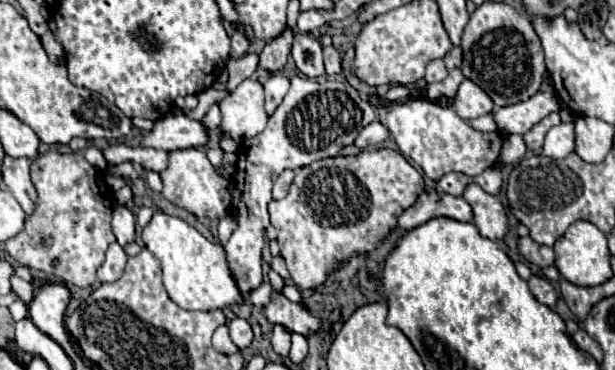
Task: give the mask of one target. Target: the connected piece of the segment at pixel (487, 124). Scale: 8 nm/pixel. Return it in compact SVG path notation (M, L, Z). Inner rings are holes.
M483 115L483 117L477 117L477 119L471 119L467 121L473 129L479 129L479 131L497 131L497 123L493 123L493 115Z

